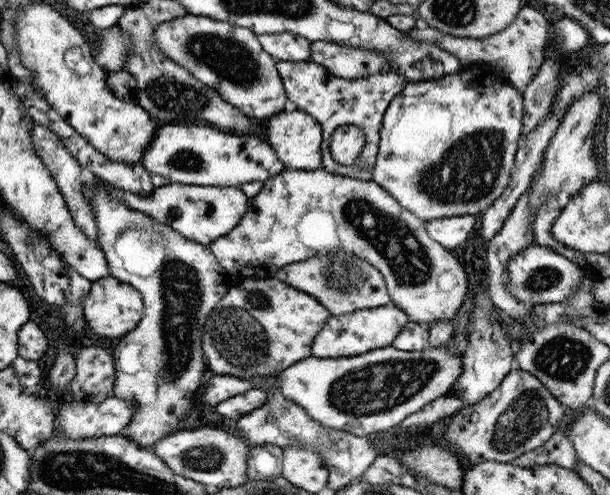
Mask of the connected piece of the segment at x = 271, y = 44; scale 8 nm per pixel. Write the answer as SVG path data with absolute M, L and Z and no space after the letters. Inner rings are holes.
M293 33L258 34L260 47L276 61L307 61L310 55L310 43L306 38Z

